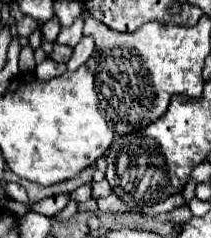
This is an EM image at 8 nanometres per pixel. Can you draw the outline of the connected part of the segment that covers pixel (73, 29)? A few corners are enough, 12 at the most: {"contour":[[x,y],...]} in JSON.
{"contour":[[83,19],[61,29],[55,43],[75,47],[79,43]]}

